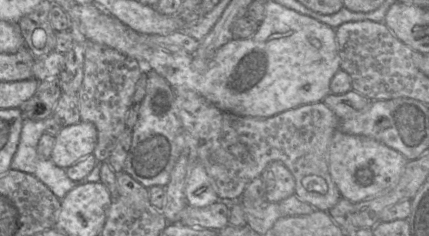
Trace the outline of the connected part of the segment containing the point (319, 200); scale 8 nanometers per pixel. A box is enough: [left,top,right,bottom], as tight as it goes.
[174,88,341,211]

